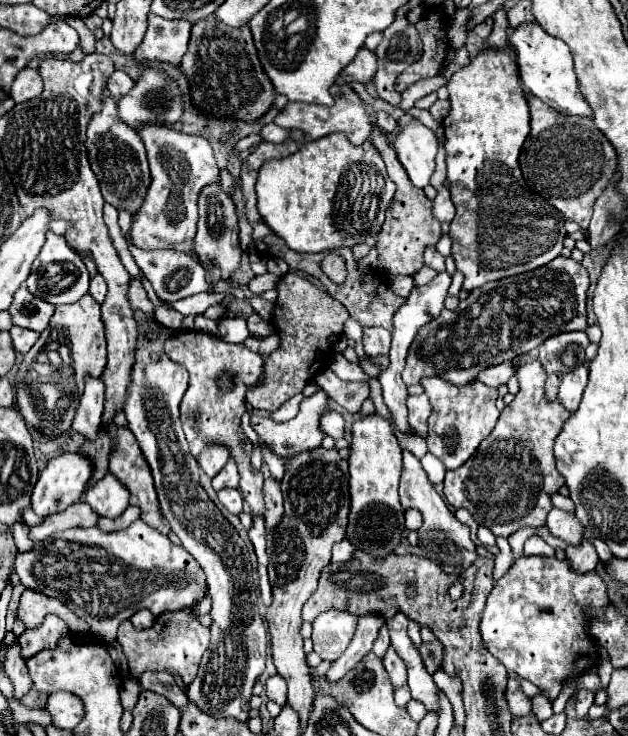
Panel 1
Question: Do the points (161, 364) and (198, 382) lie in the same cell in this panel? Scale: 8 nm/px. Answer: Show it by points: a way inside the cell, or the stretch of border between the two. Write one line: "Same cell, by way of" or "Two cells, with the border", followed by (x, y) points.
Two cells, with the border (176, 331), (167, 340), (164, 349), (167, 356), (173, 362), (178, 362), (181, 366), (184, 366), (189, 373), (188, 388), (180, 405), (180, 417)

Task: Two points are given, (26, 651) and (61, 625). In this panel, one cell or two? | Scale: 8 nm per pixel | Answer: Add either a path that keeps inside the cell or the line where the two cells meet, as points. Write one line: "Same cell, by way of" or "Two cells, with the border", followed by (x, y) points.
Same cell, by way of (27, 651), (45, 627)

